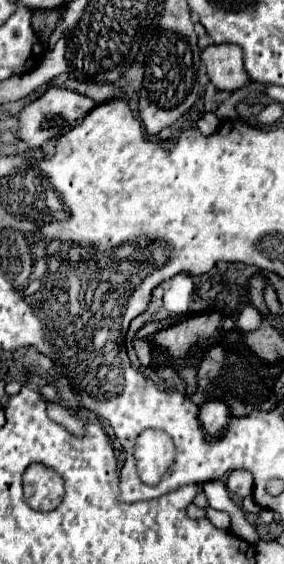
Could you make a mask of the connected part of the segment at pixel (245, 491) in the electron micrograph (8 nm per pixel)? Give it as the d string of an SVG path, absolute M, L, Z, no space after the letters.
M233 471L227 479L227 489L241 497L251 495L253 493L253 475L249 471Z

